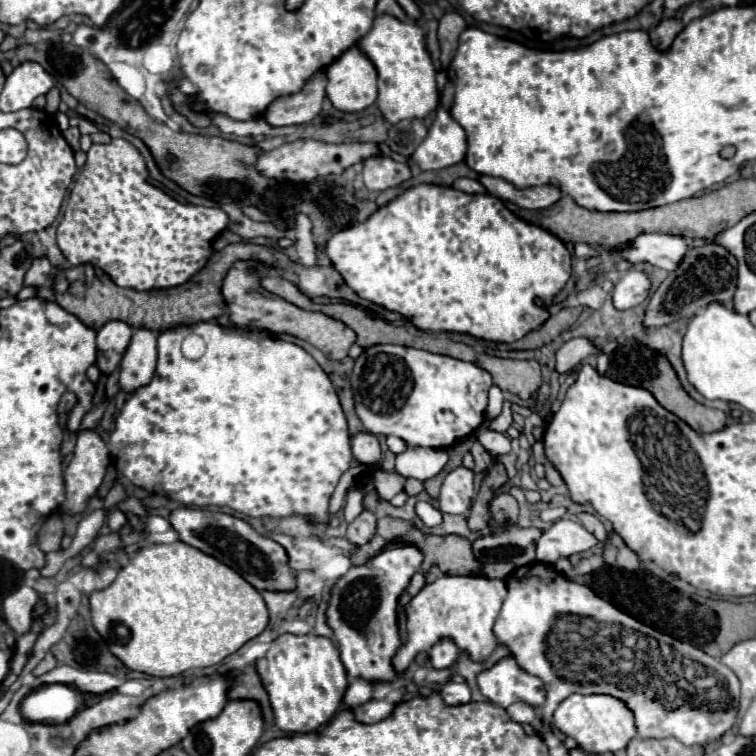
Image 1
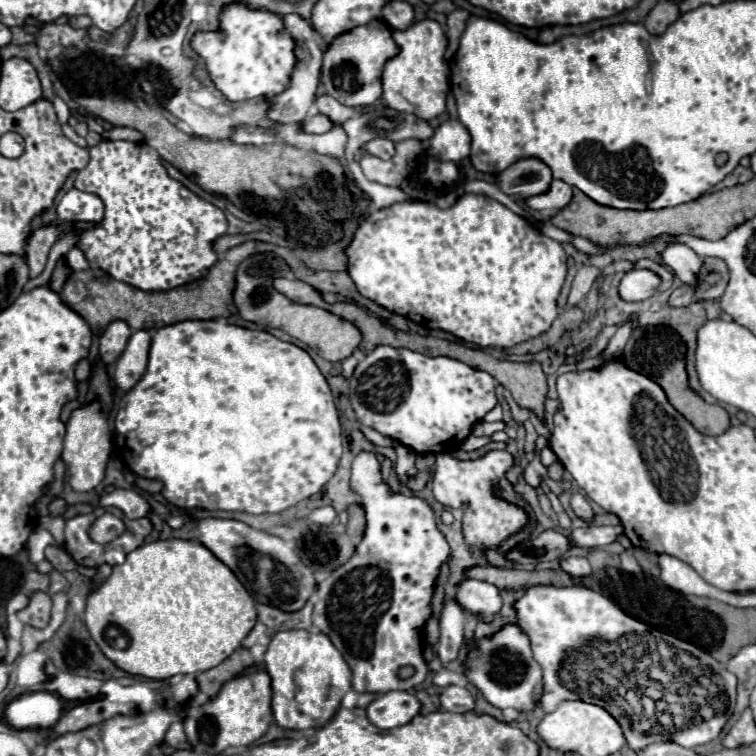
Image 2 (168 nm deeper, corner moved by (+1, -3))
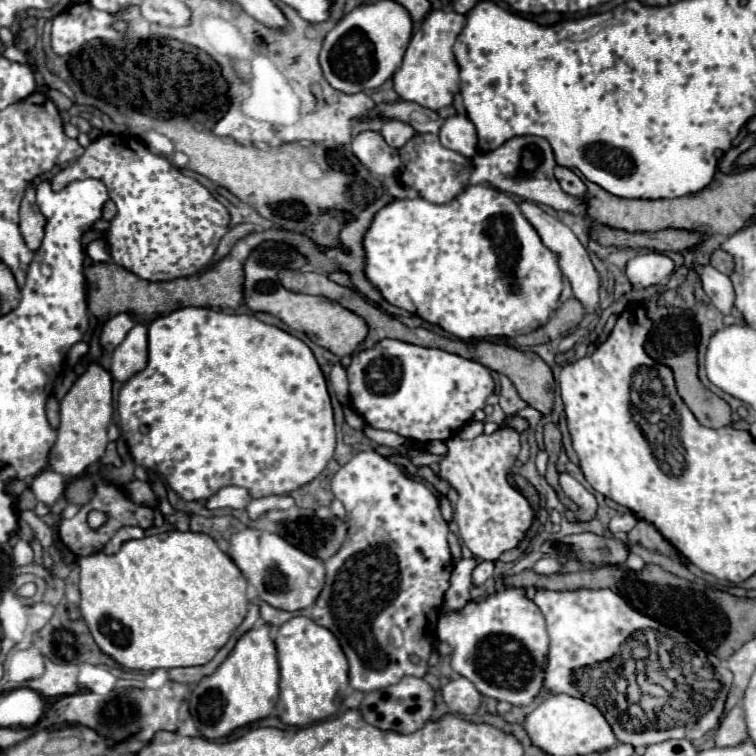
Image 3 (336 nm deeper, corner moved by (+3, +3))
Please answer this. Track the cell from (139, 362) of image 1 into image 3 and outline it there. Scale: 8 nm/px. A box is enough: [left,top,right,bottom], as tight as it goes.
[112,324,148,382]

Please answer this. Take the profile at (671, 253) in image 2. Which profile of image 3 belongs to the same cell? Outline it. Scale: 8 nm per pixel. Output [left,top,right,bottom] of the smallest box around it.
[696,266,734,314]

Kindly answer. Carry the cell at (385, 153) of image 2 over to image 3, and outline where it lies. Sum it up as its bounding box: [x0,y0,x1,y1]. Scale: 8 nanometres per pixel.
[382,120,416,148]

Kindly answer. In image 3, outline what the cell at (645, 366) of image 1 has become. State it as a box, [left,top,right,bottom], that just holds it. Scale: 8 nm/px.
[646,306,732,428]

